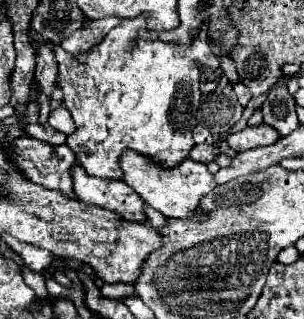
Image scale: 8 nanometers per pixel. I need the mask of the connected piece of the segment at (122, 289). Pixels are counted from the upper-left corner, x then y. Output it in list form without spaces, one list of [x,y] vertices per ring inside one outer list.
[[[104,285],[102,295],[108,299],[124,299],[136,295],[136,291],[132,285]]]

